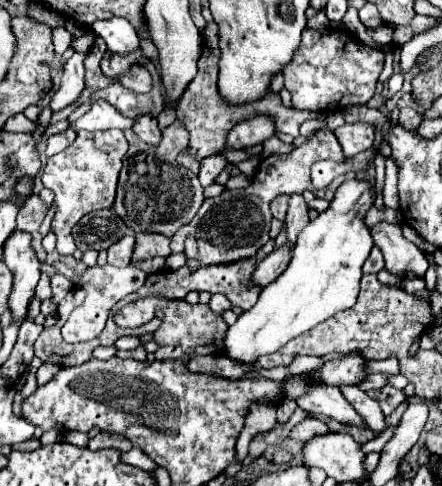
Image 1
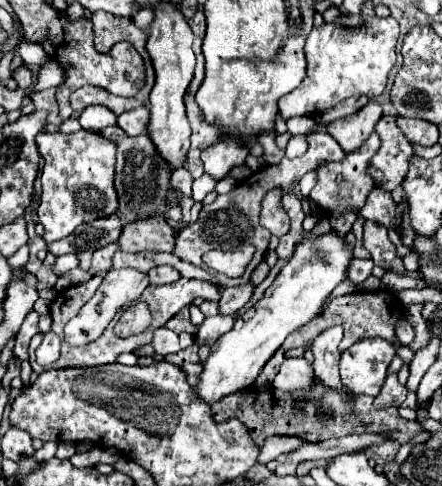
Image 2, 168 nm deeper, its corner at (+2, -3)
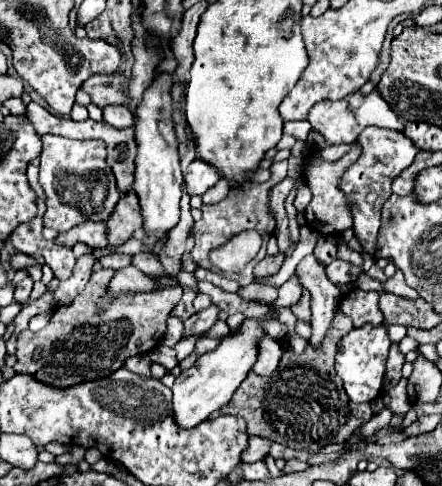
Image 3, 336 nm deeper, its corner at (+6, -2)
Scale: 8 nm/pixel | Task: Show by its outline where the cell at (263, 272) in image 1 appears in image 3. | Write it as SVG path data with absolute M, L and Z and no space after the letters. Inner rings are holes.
M212 305L204 311L198 311L194 313L190 319L184 321L184 333L182 333L182 339L188 339L188 337L200 337L204 331L208 331L214 323L216 323L216 315L218 315L218 307Z

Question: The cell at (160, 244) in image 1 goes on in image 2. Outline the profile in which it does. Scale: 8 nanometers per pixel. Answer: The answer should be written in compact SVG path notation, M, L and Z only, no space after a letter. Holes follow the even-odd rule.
M162 216L154 220L138 220L126 224L122 236L118 238L120 250L124 252L172 252L174 250L174 232Z

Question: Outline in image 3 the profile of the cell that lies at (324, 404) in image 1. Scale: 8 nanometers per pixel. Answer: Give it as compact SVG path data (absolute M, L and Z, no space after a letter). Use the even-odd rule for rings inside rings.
M262 335L260 343L258 343L258 359L256 359L252 371L258 375L270 375L278 367L278 357L282 357L280 345L272 337Z

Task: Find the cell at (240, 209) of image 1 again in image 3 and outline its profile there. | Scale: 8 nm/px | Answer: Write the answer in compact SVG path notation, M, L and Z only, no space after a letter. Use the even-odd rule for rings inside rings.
M286 161L274 163L274 165L270 167L270 171L272 171L270 181L266 181L266 183L250 183L250 187L246 187L246 191L242 191L242 195L238 195L238 191L230 191L228 197L222 199L220 203L202 205L202 219L196 221L194 227L192 227L194 241L196 241L196 245L194 245L194 249L192 249L192 257L194 257L194 261L196 261L200 267L210 269L208 253L210 253L212 249L224 245L224 243L230 241L234 235L238 235L238 233L242 233L242 231L246 231L246 229L256 229L256 231L262 235L262 239L264 239L260 253L258 253L258 255L246 265L246 269L240 271L238 275L237 273L231 275L230 273L224 273L227 279L231 278L234 281L238 281L240 285L248 285L248 283L254 281L254 265L256 265L262 257L266 257L266 241L270 239L270 235L274 233L274 227L276 227L276 217L274 217L274 213L270 211L270 205L268 205L268 201L270 201L268 195L270 195L270 189L272 189L274 185L278 185L278 183L286 177L286 167L288 167Z

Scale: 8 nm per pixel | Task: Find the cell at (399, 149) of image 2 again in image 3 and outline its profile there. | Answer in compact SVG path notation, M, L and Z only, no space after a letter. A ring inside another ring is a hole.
M368 127L366 131L362 131L356 143L362 147L362 155L358 157L356 163L352 163L344 171L338 187L348 199L348 207L354 217L354 233L358 235L358 241L366 251L366 247L374 247L374 239L378 235L378 225L380 225L380 209L392 195L390 187L394 177L406 167L410 167L418 149L410 139L406 139L404 133L386 131L378 127Z

